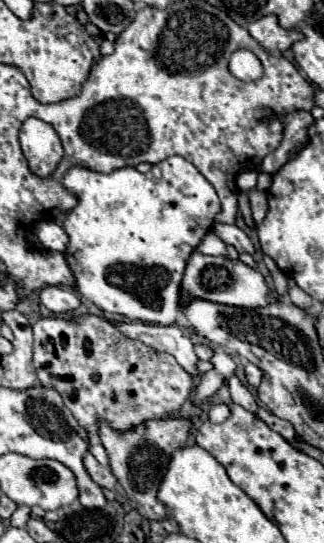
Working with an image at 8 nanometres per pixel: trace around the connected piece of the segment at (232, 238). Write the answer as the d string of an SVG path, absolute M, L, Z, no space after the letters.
M215 224L213 226L213 232L225 242L225 244L233 244L237 248L239 254L247 252L247 254L255 254L255 246L251 244L249 236L239 230L237 226L229 226L229 224Z

